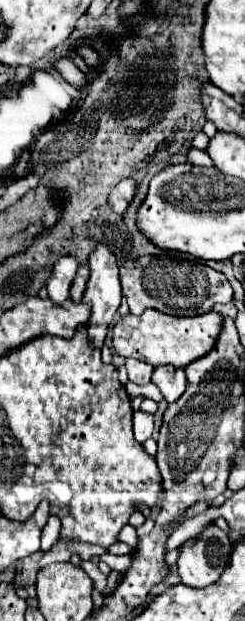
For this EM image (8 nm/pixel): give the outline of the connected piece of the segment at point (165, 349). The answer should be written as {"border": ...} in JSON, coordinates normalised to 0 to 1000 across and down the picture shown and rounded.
{"border":[[[629,496],[588,499],[571,509],[522,506],[498,509],[457,528],[457,557],[482,573],[498,576],[563,576],[620,589],[702,586],[702,589],[759,589],[792,576],[816,576],[873,557],[873,544],[890,544],[890,531],[906,522],[906,509],[882,502],[841,502],[816,509],[702,509],[645,502]]]}

